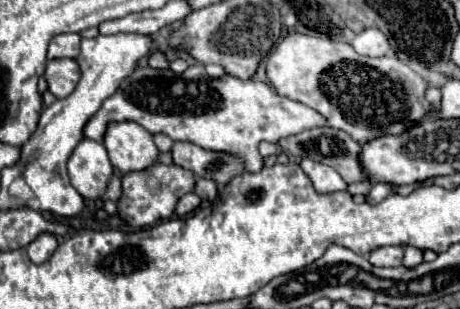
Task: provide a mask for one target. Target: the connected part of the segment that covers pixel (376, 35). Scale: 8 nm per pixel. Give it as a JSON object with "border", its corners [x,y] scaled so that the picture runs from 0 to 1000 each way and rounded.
{"border":[[[793,94],[763,133],[767,159],[798,184],[833,184],[846,172],[846,133],[824,94]]]}

